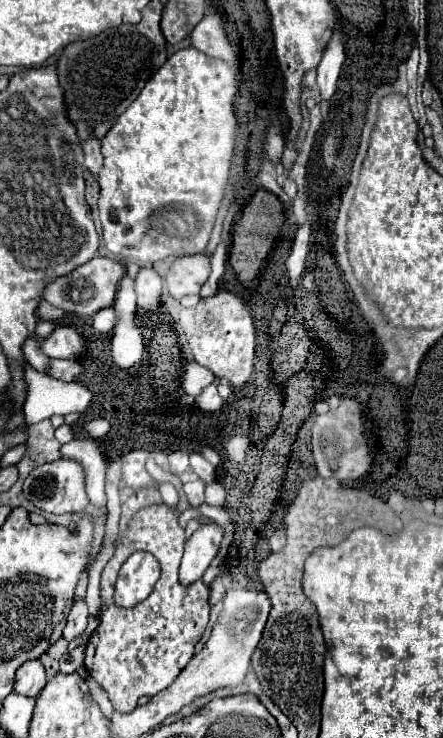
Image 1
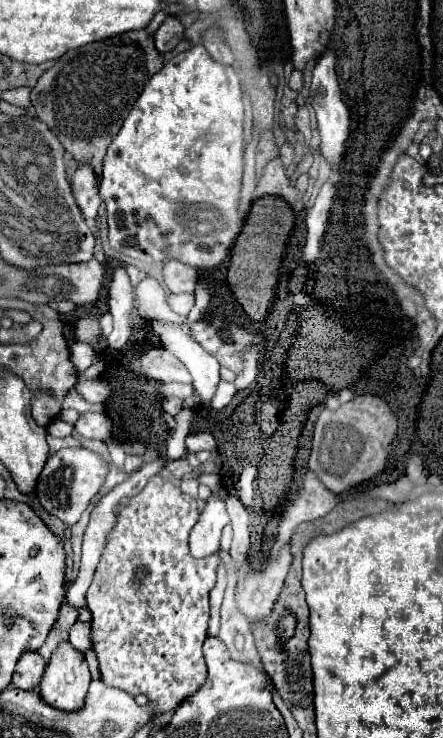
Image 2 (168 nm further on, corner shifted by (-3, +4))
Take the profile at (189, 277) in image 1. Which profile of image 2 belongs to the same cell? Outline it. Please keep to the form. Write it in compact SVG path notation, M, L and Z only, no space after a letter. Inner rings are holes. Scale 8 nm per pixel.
M172 259L164 265L164 283L172 293L192 293L198 283L198 271Z

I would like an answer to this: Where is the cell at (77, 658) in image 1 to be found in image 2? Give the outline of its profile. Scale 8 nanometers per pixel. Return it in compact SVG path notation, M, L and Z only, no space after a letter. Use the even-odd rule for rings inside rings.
M74 623L74 627L70 629L68 641L76 651L86 653L92 647L92 643L90 643L90 625L88 623Z

